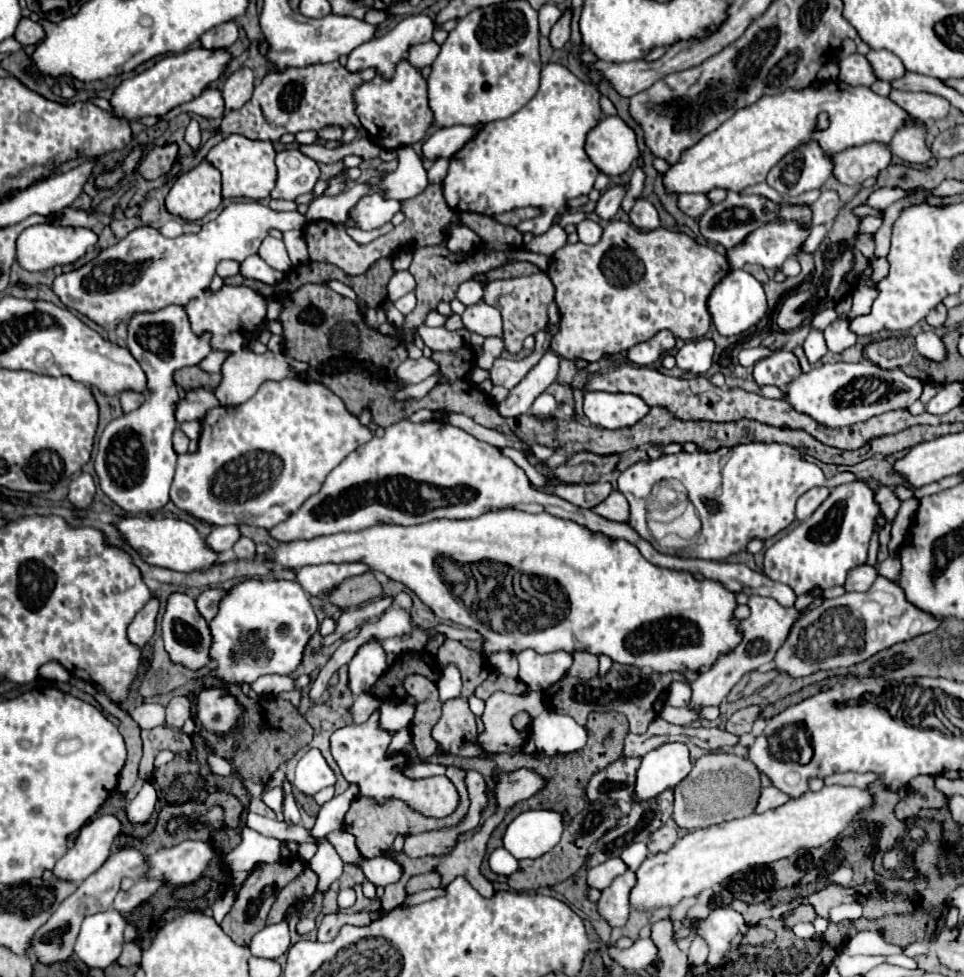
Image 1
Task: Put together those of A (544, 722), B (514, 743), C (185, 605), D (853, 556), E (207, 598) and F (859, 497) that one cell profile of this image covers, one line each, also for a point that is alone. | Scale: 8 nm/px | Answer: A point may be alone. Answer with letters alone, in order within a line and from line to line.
A
B
C
D F
E

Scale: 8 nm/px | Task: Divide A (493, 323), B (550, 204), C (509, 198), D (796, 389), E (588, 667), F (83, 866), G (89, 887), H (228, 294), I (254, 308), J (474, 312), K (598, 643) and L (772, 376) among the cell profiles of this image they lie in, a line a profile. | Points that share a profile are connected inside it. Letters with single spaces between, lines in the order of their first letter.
A J
B C
D
E
F
G
H I
K
L

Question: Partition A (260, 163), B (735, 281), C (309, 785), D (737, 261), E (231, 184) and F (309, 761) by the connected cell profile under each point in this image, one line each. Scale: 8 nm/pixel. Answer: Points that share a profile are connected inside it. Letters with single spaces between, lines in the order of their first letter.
A E
B
C F
D

